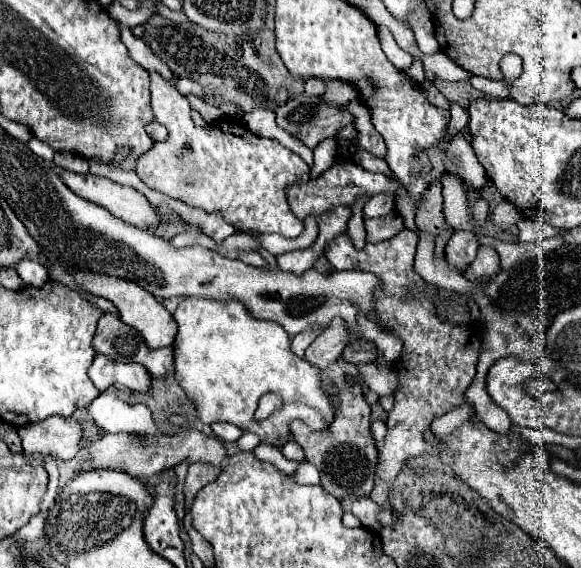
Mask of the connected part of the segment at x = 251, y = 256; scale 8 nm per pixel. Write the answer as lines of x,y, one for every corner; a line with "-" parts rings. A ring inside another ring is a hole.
241,251
239,259
247,265
253,265
253,267
267,267
267,261
257,251

